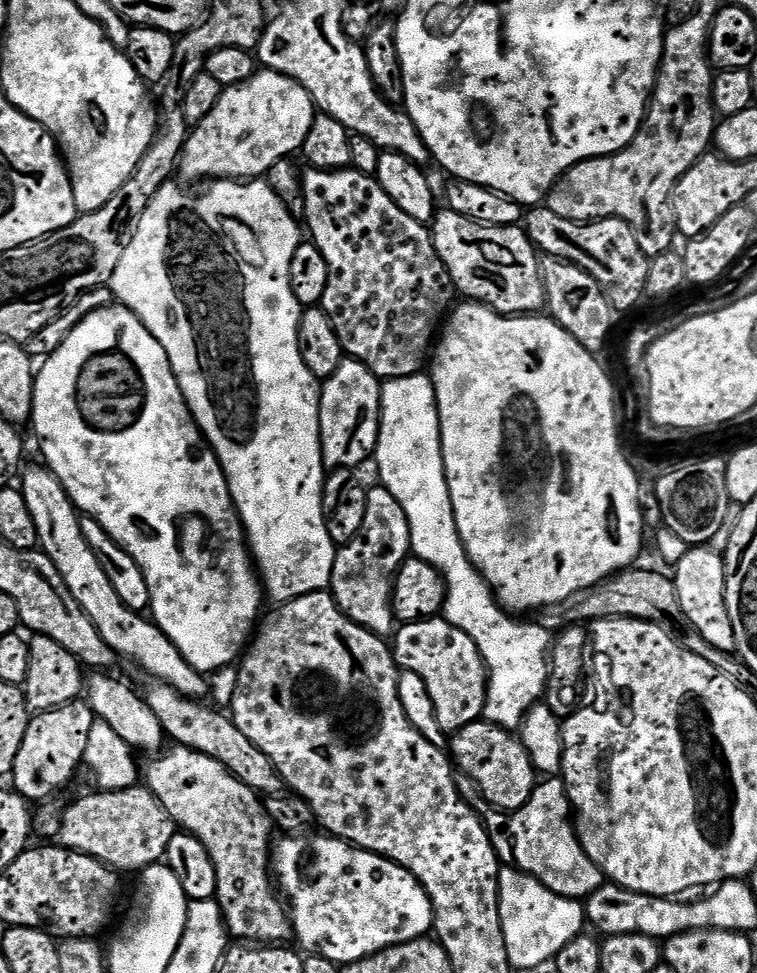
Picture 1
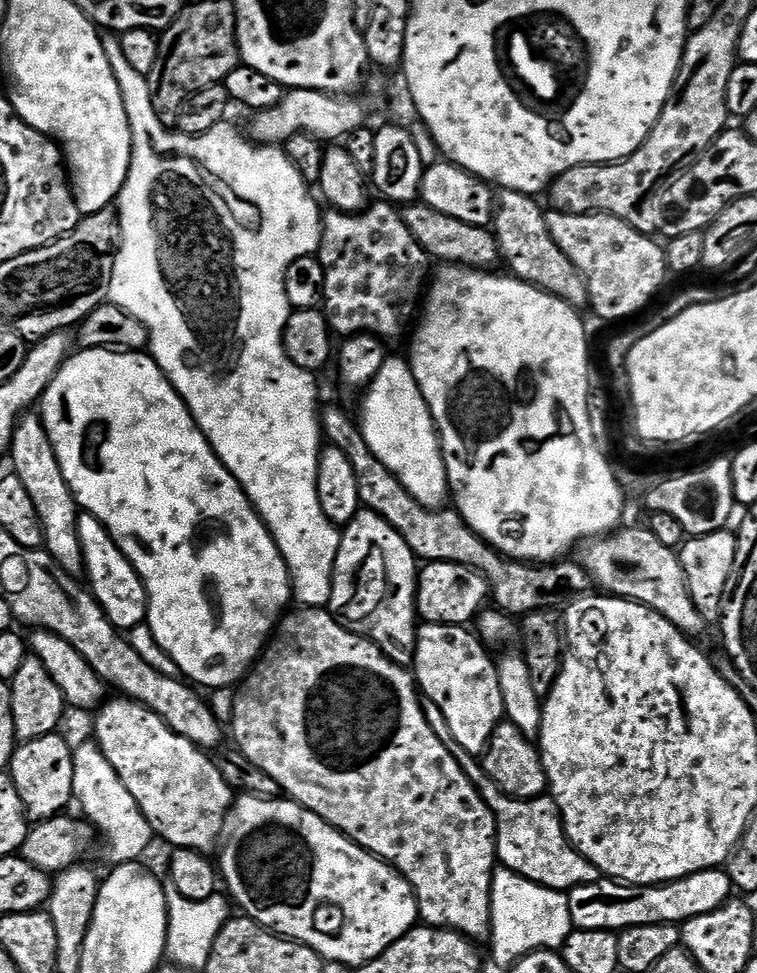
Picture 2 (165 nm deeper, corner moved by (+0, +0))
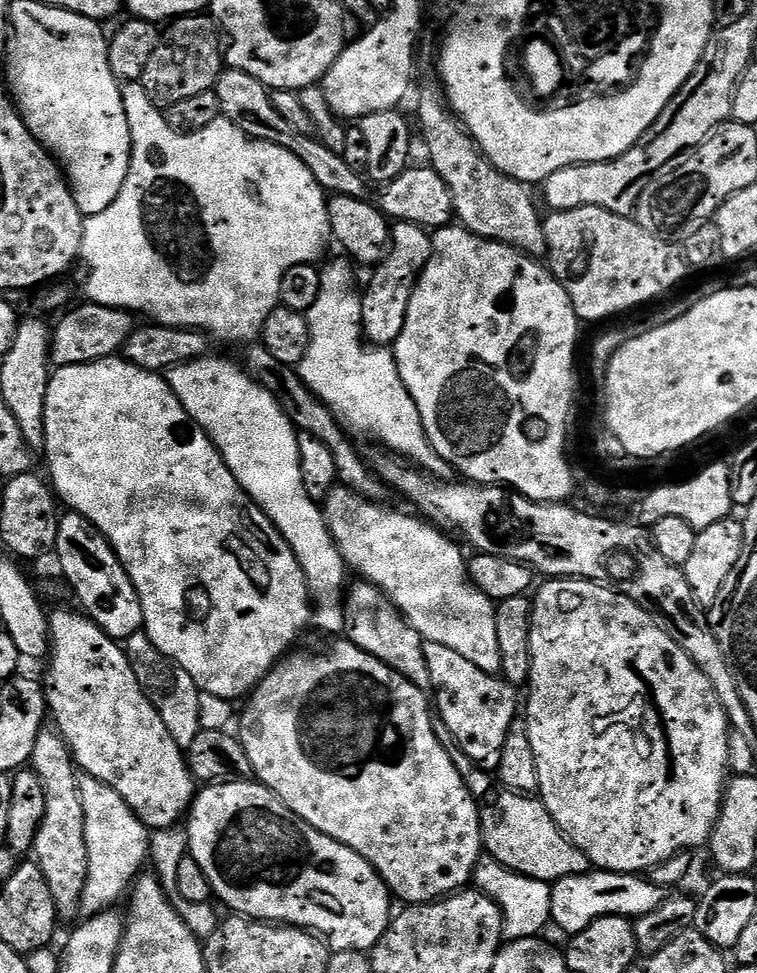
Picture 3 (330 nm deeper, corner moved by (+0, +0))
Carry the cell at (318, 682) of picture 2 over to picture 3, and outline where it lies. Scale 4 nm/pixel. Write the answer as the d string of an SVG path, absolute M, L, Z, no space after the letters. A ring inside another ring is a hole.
M340 639L321 656L289 655L268 673L265 680L252 689L246 700L248 709L241 711L238 716L238 739L250 758L252 776L259 783L265 784L282 803L290 806L290 810L294 810L294 814L298 814L302 822L314 826L314 830L334 838L334 842L342 842L342 846L366 858L366 862L376 868L376 873L386 882L388 891L397 901L405 900L403 903L408 906L430 904L433 900L442 900L467 889L473 883L476 867L485 851L484 826L480 822L481 805L468 789L468 784L462 778L458 766L454 766L442 742L438 742L438 734L434 734L434 712L430 707L429 697L428 700L424 697L427 696L425 689L410 683L405 676L398 674L378 658L366 654L366 650L362 650L351 640Z

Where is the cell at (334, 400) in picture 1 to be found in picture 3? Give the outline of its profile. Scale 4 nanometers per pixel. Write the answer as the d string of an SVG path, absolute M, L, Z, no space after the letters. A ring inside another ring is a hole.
M393 223L390 228L390 251L388 257L371 269L368 289L363 289L362 326L364 339L373 346L395 345L402 326L406 326L406 310L410 310L410 294L432 253L433 233L418 224Z

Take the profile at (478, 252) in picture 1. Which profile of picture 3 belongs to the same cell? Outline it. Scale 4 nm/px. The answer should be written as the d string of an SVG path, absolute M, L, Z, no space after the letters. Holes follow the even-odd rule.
M225 67L214 90L218 94L218 106L223 119L234 122L234 126L238 126L238 130L242 130L254 140L265 140L290 150L290 154L297 156L306 166L306 170L310 170L310 174L314 174L318 186L324 189L325 193L332 196L358 198L359 200L365 199L369 195L367 193L369 185L366 183L365 177L346 163L343 154L334 150L326 150L324 143L316 136L298 134L298 130L294 130L294 126L290 126L290 122L286 122L286 118L282 118L282 114L278 114L269 88L262 82L258 82L258 78L237 68Z

